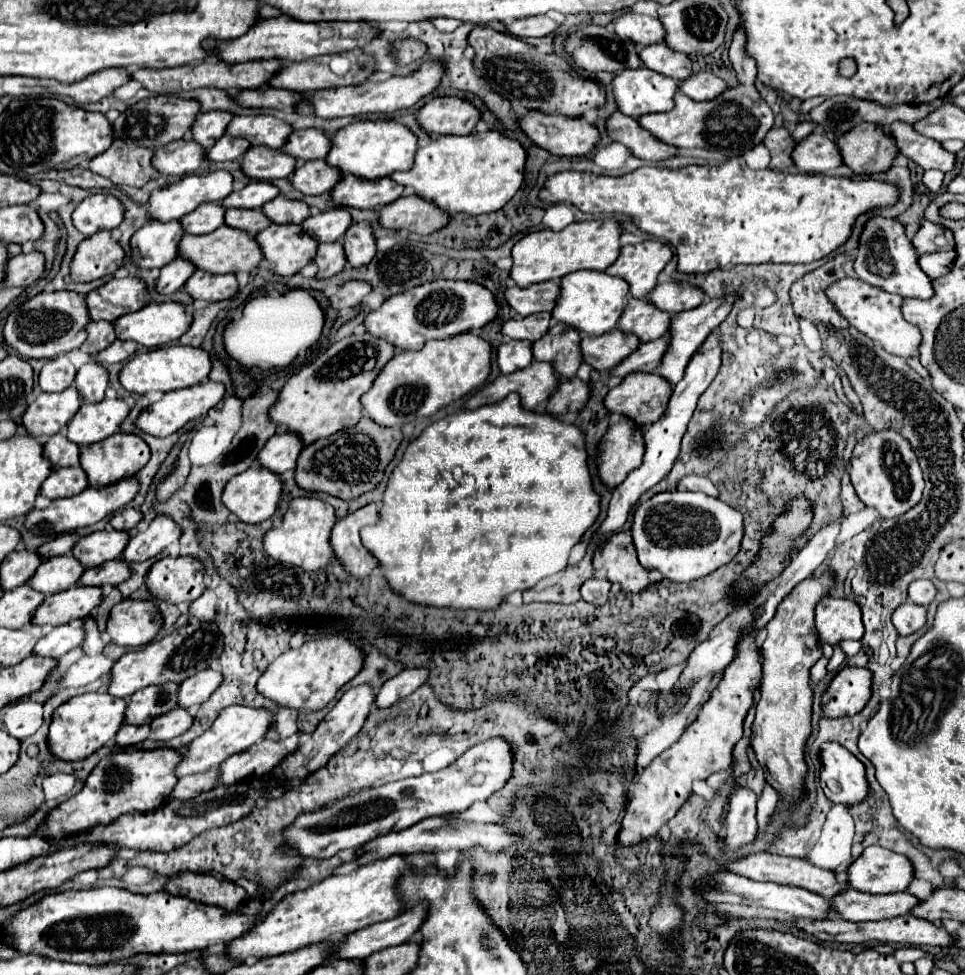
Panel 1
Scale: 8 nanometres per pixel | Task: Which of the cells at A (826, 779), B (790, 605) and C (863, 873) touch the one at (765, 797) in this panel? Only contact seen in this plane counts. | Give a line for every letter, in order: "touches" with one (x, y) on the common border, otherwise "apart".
A: apart
B: touches (773, 788)
C: apart

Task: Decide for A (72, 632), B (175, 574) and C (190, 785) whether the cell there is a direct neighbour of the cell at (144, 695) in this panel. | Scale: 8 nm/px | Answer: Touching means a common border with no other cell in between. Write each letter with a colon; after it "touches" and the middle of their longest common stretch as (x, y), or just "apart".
A: apart
B: apart
C: apart

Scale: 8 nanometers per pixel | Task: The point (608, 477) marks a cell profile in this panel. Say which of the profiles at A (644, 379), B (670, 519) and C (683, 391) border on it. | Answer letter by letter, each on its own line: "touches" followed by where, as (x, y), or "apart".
A: touches (632, 419)
B: apart
C: touches (641, 463)

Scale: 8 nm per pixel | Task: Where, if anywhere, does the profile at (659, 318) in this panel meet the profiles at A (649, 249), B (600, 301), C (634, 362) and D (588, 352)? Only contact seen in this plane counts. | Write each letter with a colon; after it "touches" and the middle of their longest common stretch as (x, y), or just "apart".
A: touches (637, 298)
B: touches (623, 311)
C: touches (655, 339)
D: touches (630, 332)

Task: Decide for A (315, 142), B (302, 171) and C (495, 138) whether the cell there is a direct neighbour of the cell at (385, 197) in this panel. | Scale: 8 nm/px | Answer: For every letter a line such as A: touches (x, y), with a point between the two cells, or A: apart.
A: apart
B: touches (338, 182)
C: touches (398, 182)

